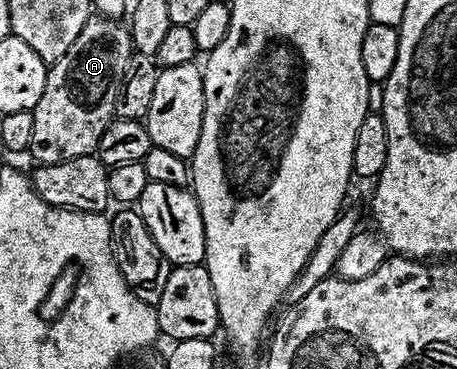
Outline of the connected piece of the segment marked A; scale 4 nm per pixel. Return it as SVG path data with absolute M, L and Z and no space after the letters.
M92 16L87 20L84 28L80 28L80 36L72 40L72 48L68 48L64 56L49 63L44 92L33 109L32 144L28 154L35 158L35 163L60 164L64 160L76 160L97 151L100 136L104 136L104 128L108 128L108 124L115 118L116 96L120 92L124 68L128 68L128 60L134 53L134 41L125 21L101 16Z

